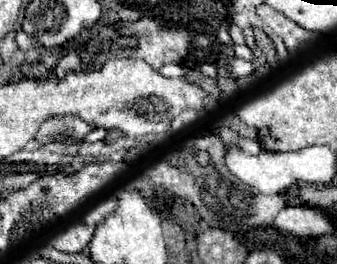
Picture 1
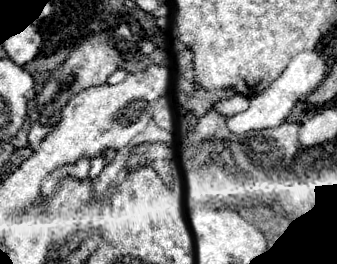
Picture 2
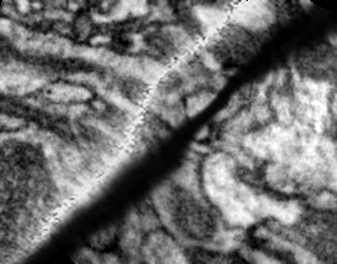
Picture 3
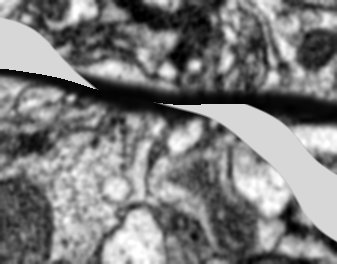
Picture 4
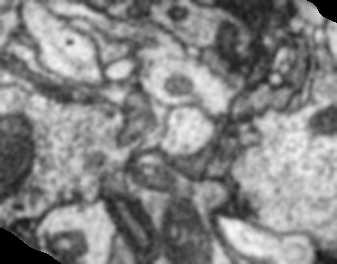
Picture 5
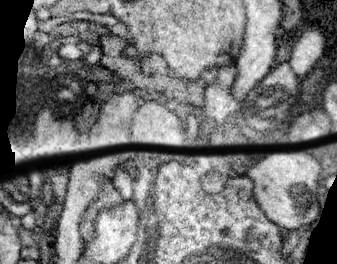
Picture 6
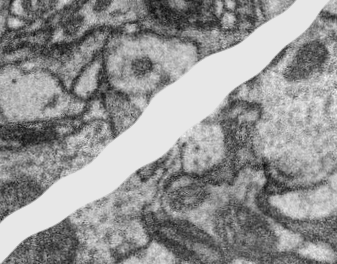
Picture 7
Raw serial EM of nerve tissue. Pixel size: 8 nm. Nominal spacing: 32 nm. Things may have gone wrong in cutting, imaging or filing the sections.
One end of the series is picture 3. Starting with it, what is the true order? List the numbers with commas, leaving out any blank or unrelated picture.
3, 4, 1, 2, 6, 5, 7

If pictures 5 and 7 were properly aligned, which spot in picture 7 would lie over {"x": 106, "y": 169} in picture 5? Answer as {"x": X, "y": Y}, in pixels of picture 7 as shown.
{"x": 143, "y": 208}

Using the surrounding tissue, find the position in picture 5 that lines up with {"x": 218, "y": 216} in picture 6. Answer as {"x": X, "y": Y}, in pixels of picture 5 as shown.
{"x": 59, "y": 161}

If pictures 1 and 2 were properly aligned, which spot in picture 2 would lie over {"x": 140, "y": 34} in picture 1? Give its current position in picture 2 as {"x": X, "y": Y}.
{"x": 75, "y": 69}

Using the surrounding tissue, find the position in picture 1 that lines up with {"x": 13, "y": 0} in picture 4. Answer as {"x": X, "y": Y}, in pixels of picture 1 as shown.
{"x": 7, "y": 18}

